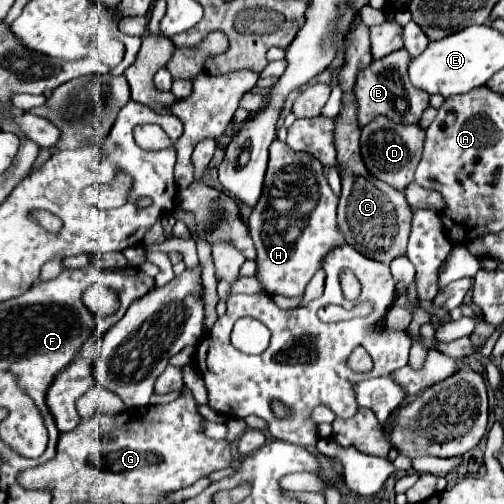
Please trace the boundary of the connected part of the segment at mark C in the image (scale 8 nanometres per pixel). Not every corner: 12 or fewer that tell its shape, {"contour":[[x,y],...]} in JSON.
{"contour":[[368,31],[348,33],[336,117],[338,229],[390,265],[406,255],[412,209],[360,157],[352,81],[370,65]]}

